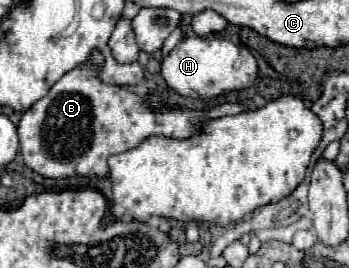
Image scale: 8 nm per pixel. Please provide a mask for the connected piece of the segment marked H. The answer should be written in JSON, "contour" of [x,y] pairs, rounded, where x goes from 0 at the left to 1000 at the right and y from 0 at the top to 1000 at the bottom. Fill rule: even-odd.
{"contour":[[[619,131],[602,138],[539,138],[521,146],[470,220],[458,280],[504,347],[550,369],[613,369],[659,332],[682,340],[693,325],[716,325],[739,287],[739,243],[728,205],[705,175],[682,175],[653,146],[630,146]]]}

